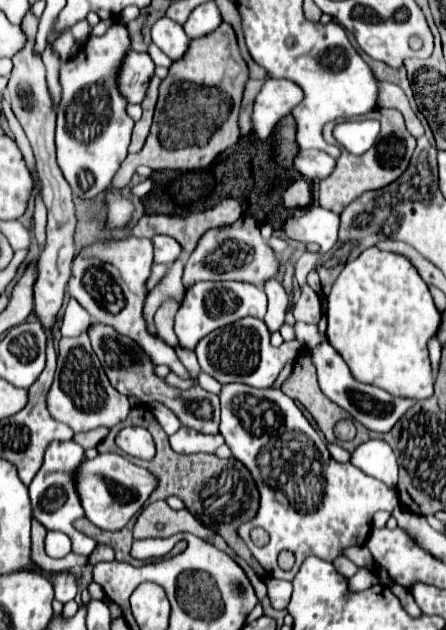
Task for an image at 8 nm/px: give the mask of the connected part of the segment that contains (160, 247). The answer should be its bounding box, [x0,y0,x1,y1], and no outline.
[153,236,181,264]

